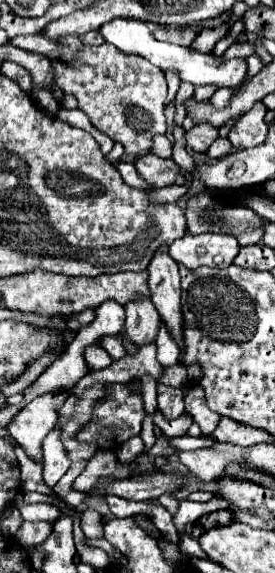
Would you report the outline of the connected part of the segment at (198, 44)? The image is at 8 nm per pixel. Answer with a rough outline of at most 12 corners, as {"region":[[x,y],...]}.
{"region":[[230,26],[200,30],[190,48],[202,54],[214,50],[228,36]]}

